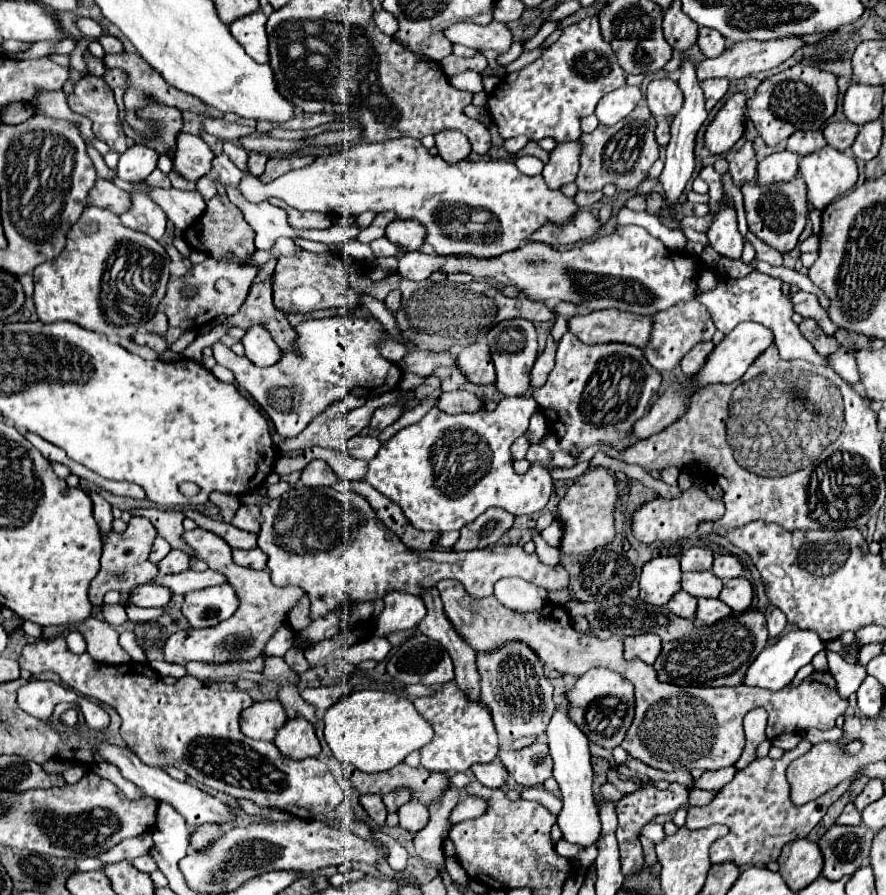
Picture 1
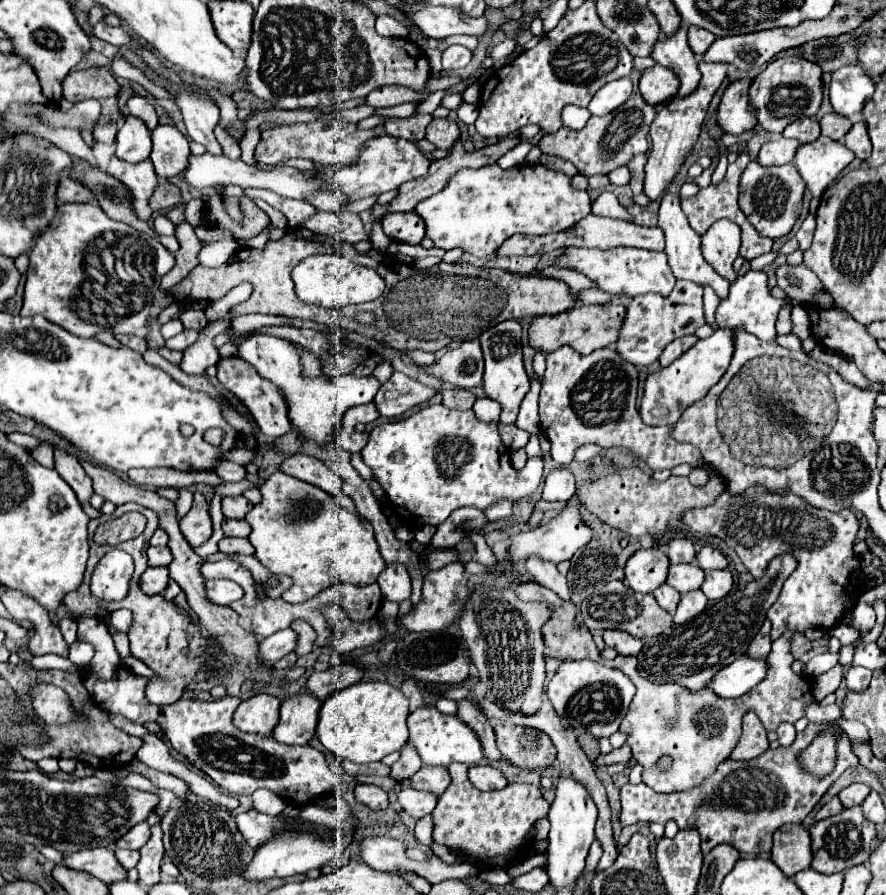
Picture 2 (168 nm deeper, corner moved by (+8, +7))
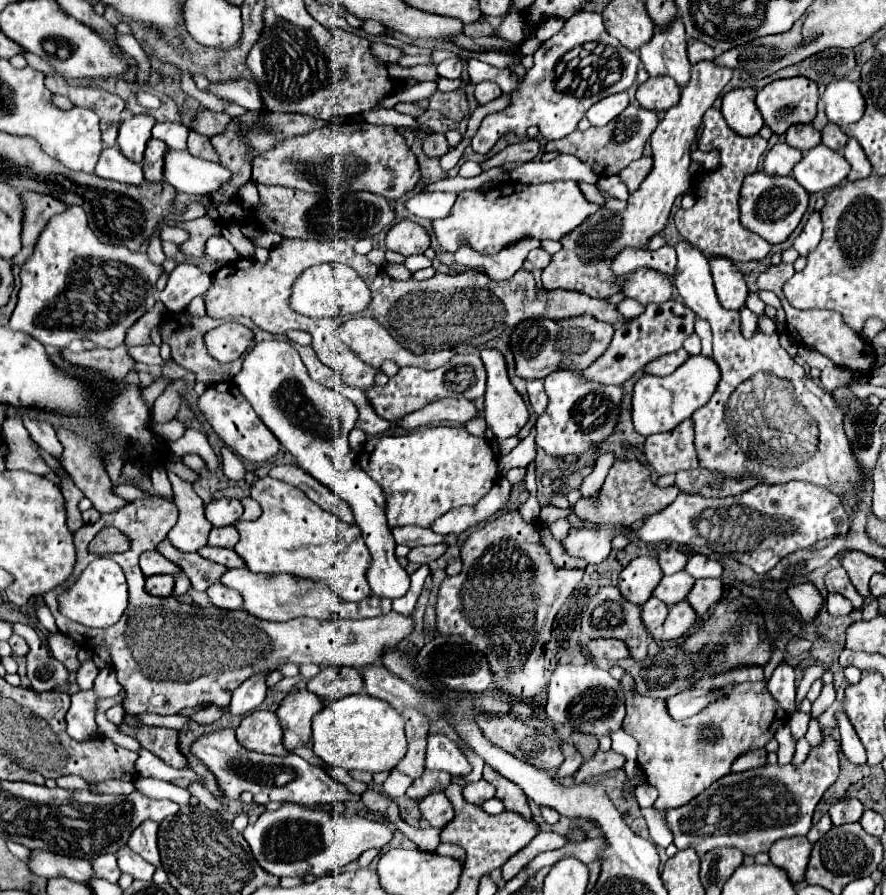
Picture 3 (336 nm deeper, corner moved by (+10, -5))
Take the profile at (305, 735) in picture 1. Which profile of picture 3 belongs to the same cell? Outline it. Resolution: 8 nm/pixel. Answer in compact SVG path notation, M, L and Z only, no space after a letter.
M291 692L277 708L277 718L283 722L283 744L289 752L311 742L311 718L323 708L321 700L311 692Z

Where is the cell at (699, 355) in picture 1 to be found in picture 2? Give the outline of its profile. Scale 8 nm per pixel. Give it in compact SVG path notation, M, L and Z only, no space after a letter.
M685 336L685 338L679 338L679 340L673 340L663 352L661 352L661 356L659 356L659 364L661 366L669 366L673 360L677 360L681 354L685 354L693 344L697 342L697 338L695 336Z

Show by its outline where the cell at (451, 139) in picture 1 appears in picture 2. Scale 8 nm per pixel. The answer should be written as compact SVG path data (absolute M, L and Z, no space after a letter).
M439 118L439 120L433 120L429 126L427 126L427 134L425 138L429 142L433 142L437 148L441 150L449 150L453 146L453 142L459 138L459 128L457 128L457 122L453 122L451 118Z

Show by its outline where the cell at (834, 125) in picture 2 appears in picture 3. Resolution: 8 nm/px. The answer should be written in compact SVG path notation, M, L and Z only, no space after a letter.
M827 124L821 134L823 134L823 144L825 144L827 148L831 148L831 150L841 150L841 148L845 148L845 144L847 144L847 140L849 140L849 136L847 136L837 124Z

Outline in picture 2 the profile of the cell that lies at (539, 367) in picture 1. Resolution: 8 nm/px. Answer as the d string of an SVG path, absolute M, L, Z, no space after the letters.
M533 376L533 382L531 382L531 390L527 392L523 404L521 404L521 410L519 410L519 416L515 420L515 426L521 428L521 430L527 430L529 434L539 434L539 414L537 414L537 400L539 400L539 382L537 378Z

